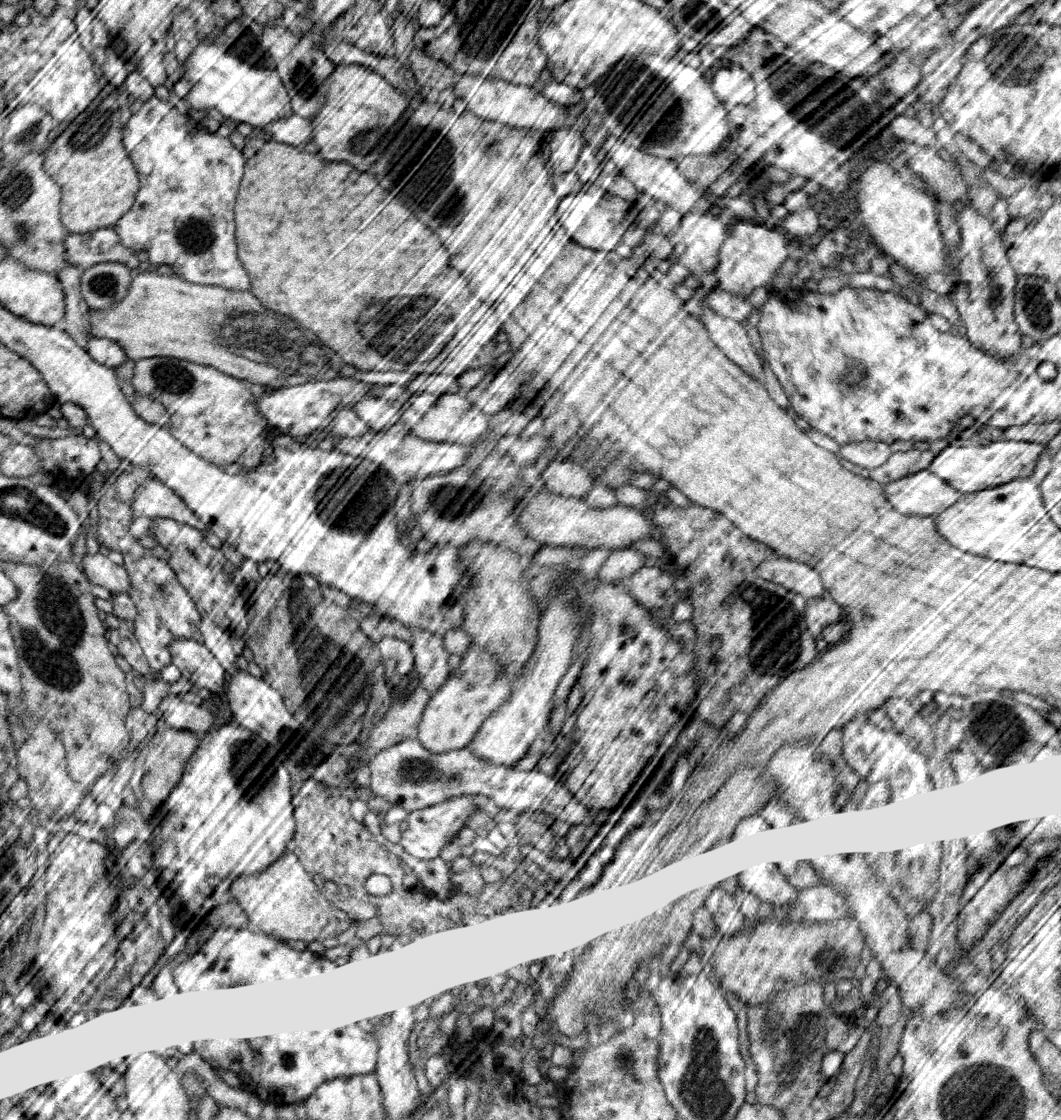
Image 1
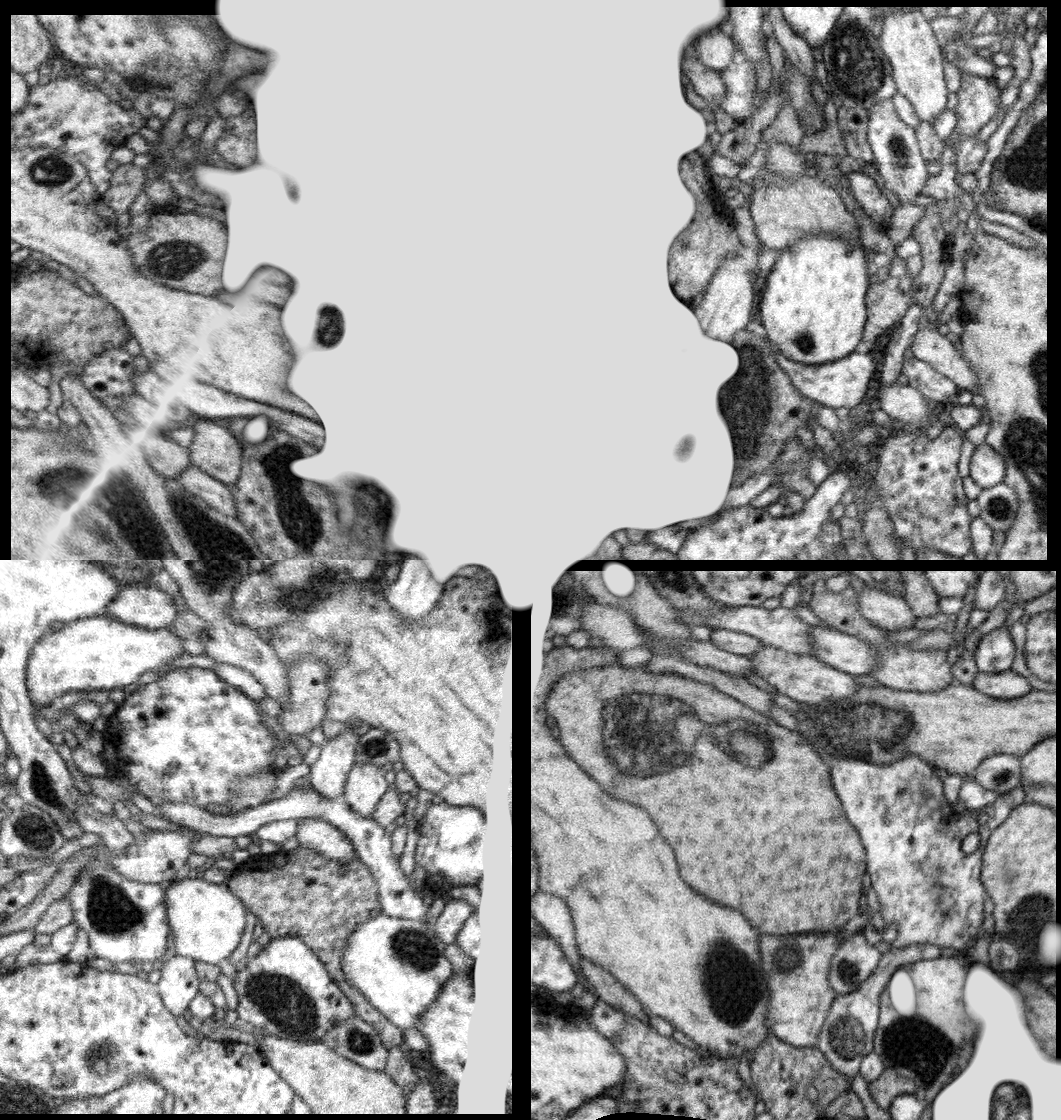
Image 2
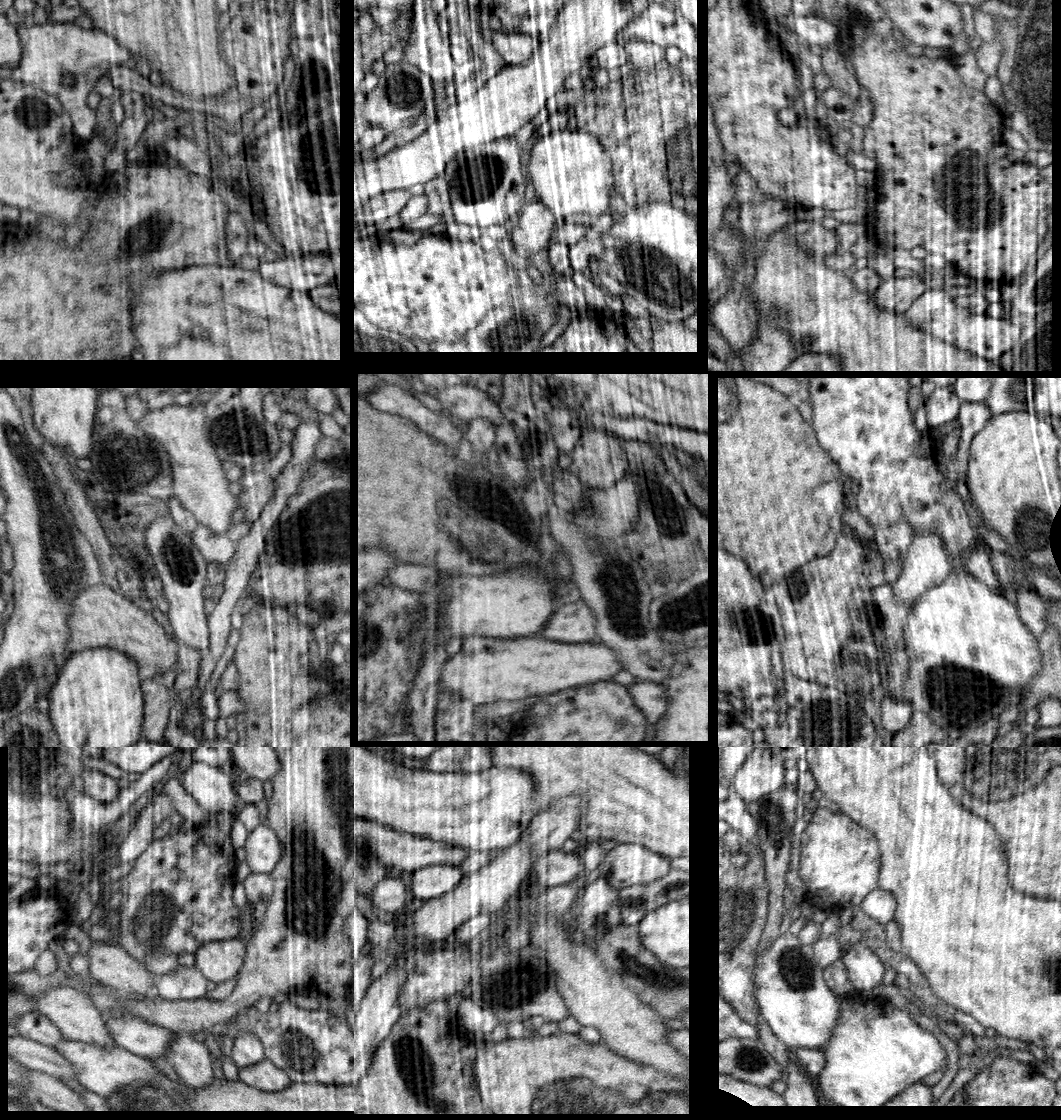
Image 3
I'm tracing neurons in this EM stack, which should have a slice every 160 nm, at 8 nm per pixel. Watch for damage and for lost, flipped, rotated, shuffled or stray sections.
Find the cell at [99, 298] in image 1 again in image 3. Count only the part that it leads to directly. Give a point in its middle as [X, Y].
[972, 387]

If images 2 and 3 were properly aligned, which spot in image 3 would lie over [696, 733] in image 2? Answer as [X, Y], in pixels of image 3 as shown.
[636, 1109]

